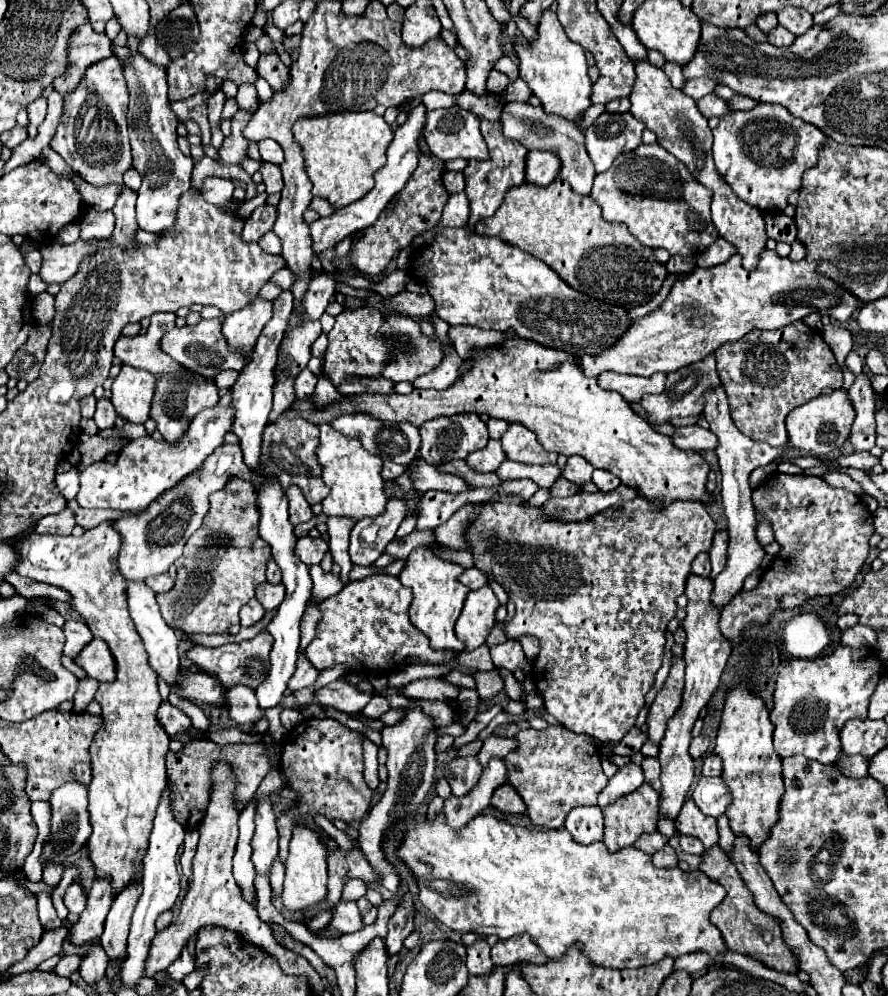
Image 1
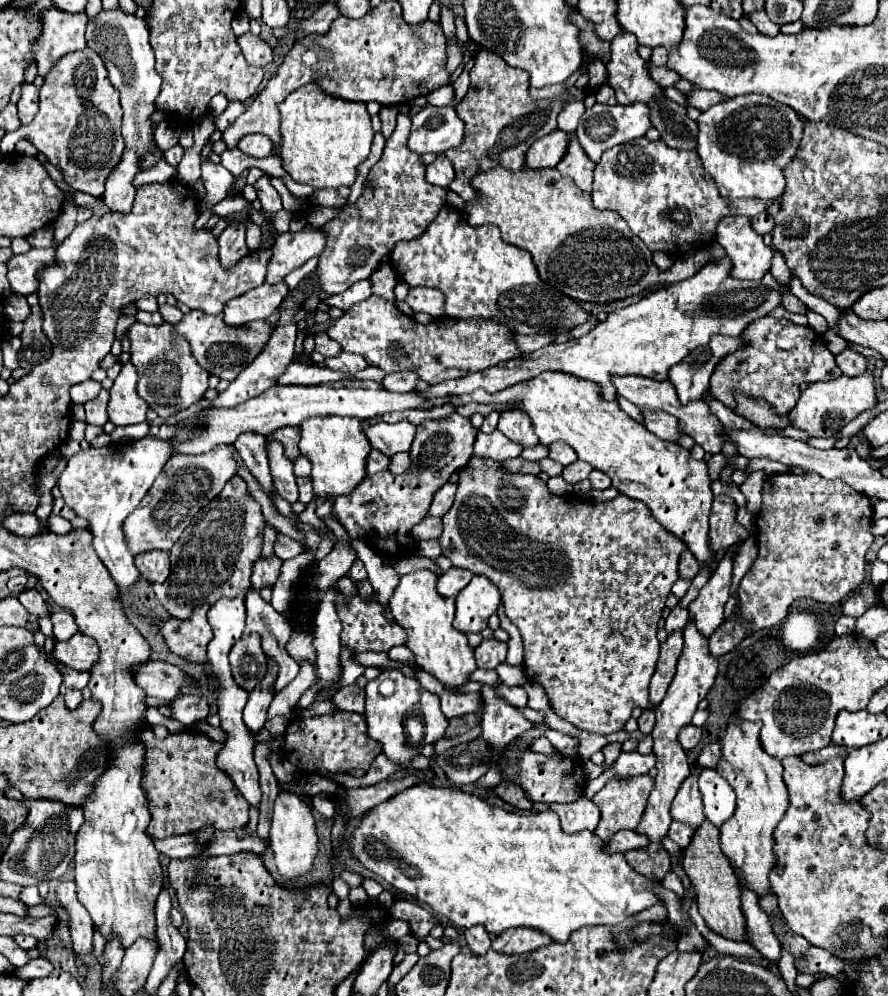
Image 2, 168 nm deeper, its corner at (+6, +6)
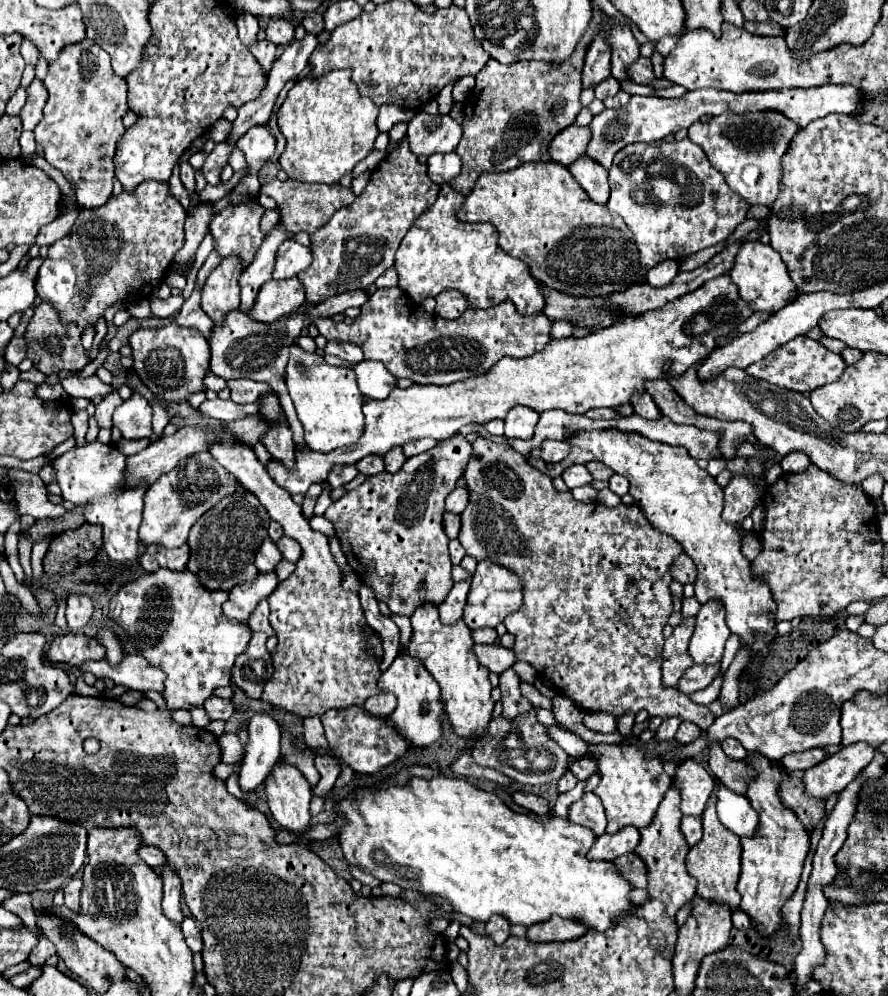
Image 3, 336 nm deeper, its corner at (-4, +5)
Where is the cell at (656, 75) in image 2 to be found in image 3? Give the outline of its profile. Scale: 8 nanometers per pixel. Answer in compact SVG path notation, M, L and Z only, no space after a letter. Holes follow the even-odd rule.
M640 57L640 59L628 69L628 73L630 73L630 77L634 79L634 83L650 83L650 81L656 79L652 61L650 61L650 59L644 59L644 57Z

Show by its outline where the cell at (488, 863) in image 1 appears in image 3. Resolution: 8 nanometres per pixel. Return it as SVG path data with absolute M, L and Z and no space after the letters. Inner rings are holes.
M436 775L430 781L414 777L402 787L392 785L378 793L360 791L356 799L340 799L336 811L348 821L340 829L338 839L344 857L354 867L374 875L378 881L392 881L402 889L440 895L440 899L452 903L454 911L474 921L486 923L492 915L504 915L510 925L530 927L548 921L552 915L560 915L570 921L580 921L588 929L606 931L616 919L634 911L630 903L634 887L616 871L616 863L590 861L586 857L596 839L594 831L556 815L542 821L514 813L494 793L486 793L462 777Z

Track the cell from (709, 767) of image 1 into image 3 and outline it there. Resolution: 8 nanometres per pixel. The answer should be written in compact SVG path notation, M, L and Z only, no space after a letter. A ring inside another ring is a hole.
M724 739L724 741L722 741L722 751L724 751L728 757L732 757L732 759L744 759L744 757L746 757L746 749L744 749L742 743L736 741L736 739Z

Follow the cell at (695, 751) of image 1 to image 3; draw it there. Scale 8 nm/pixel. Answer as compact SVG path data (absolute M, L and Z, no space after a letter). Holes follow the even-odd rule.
M684 721L682 725L680 725L680 729L678 729L678 733L676 733L676 741L678 743L692 743L694 739L698 739L702 735L702 731L700 731L700 727L696 727L696 725L692 725L692 723L688 723L688 721Z

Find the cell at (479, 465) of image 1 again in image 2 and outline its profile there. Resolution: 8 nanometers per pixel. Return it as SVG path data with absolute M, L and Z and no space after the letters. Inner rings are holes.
M478 430L476 442L474 442L474 454L488 456L494 460L508 460L520 456L524 448L518 442L510 442L502 432L494 430L492 434L484 434Z

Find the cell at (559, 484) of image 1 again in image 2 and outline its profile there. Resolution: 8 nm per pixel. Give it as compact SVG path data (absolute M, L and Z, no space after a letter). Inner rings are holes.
M576 460L576 462L572 462L570 466L564 468L562 478L564 478L566 482L570 482L570 484L578 484L580 480L586 480L586 478L590 476L592 470L594 470L594 468L592 468L588 462L584 462L584 460Z

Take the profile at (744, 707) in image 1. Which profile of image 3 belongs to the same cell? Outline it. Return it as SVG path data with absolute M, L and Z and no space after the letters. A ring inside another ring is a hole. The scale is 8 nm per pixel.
M748 751L744 763L752 767L756 777L748 783L746 797L754 811L760 817L760 827L756 829L756 835L744 837L740 841L742 845L742 873L738 881L738 893L742 895L740 907L744 913L748 913L756 925L756 931L762 935L772 935L782 927L780 909L788 901L788 897L796 891L800 883L802 865L810 847L810 835L804 831L800 819L796 819L796 813L782 805L778 787L784 779L790 777L780 763L774 763L760 755L758 751Z

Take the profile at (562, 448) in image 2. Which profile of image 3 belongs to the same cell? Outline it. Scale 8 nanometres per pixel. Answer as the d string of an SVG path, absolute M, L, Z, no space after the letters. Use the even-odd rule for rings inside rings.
M546 441L542 445L542 459L546 463L558 463L570 453L570 443L568 441Z

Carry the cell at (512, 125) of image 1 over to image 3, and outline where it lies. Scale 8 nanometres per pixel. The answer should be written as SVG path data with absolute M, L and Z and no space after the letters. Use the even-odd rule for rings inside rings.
M582 157L580 161L572 163L568 169L594 203L604 205L608 201L608 195L610 195L608 171L604 167L600 167L600 163L596 163L594 159Z

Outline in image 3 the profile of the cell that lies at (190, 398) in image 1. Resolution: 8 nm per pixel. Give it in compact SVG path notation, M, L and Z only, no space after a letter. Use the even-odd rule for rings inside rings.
M168 323L158 329L136 329L130 337L130 347L134 371L154 395L162 395L166 399L166 389L170 389L174 397L188 399L194 393L206 391L204 377L210 371L210 345L198 329L182 327L178 323Z

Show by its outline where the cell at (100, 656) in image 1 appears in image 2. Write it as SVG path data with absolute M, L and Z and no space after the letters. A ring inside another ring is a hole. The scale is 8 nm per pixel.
M76 632L70 640L54 644L54 658L74 670L92 670L94 660L98 660L98 644L92 638L86 638L84 634Z

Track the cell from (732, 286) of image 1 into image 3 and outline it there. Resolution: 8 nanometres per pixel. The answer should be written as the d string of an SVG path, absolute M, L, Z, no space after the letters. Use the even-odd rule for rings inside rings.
M724 273L712 281L706 281L696 291L682 295L676 301L670 301L662 309L654 309L648 313L642 313L638 317L620 317L610 327L604 327L584 339L560 339L550 341L542 351L534 353L532 357L524 359L512 359L502 357L488 373L476 375L472 379L464 379L460 383L450 385L412 385L408 389L394 389L392 395L384 401L366 401L364 403L364 417L366 417L366 429L360 437L358 445L340 447L330 453L316 453L308 447L296 451L296 467L288 471L280 463L272 461L268 471L270 477L284 487L288 493L306 493L312 483L322 483L332 469L332 465L348 465L356 463L366 455L384 455L390 447L402 445L410 439L420 437L432 437L432 439L448 439L456 435L456 431L468 423L488 423L492 419L504 419L508 411L514 405L528 405L538 413L544 413L548 409L564 409L568 413L586 413L588 409L596 407L620 407L624 403L630 403L634 393L644 391L646 381L652 379L674 379L680 377L684 371L688 371L692 365L706 359L716 349L716 339L726 337L732 333L742 321L746 321L752 315L752 307L740 299L740 293L736 291L736 285L730 279L730 273Z

